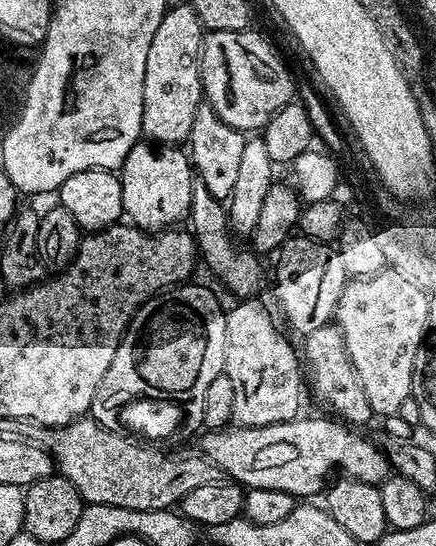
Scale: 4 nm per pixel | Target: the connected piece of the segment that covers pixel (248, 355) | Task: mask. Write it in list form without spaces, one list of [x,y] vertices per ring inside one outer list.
[[[242,299],[226,315],[226,368],[224,372],[236,387],[236,403],[232,403],[232,422],[239,429],[268,427],[293,421],[303,412],[304,365],[300,353],[278,330],[270,313],[258,299]]]

